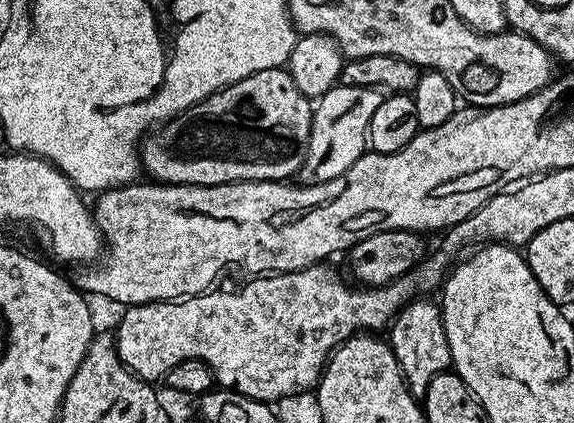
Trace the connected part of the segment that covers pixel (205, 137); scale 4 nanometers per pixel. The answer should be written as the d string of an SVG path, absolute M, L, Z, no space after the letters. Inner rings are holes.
M280 67L260 69L240 81L228 85L223 91L212 93L204 101L200 101L196 105L189 107L187 111L181 111L181 113L175 115L174 118L167 119L165 123L147 131L140 140L140 167L145 174L146 171L150 174L147 176L149 176L151 180L160 183L189 185L192 187L209 187L212 183L248 183L251 181L268 183L271 181L286 181L291 178L289 175L297 176L299 172L301 172L302 162L306 156L308 141L310 140L313 116L314 108L311 100L297 88L296 81L293 80L289 71Z

